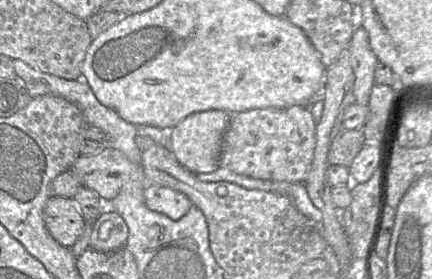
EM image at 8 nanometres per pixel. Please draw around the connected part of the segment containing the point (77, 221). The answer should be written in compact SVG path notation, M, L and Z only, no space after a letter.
M51 197L44 209L46 228L62 246L71 248L86 225L73 198Z

